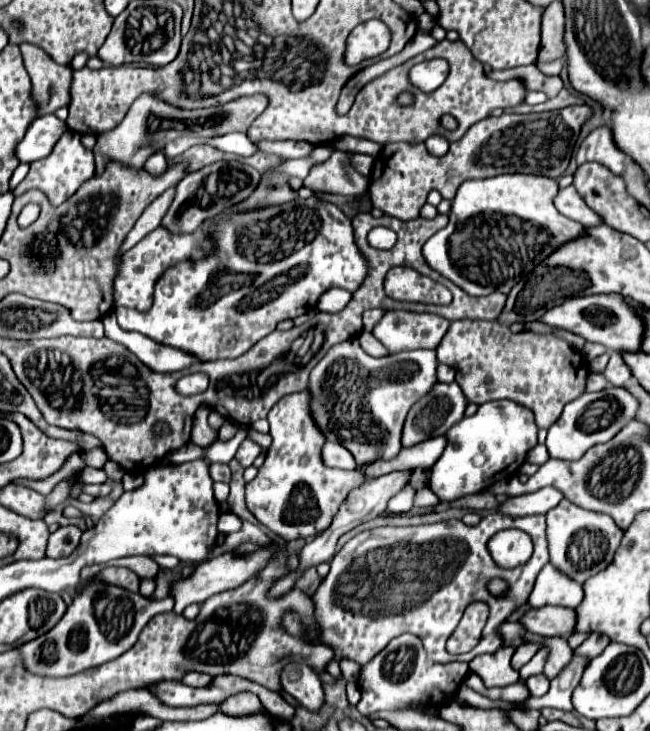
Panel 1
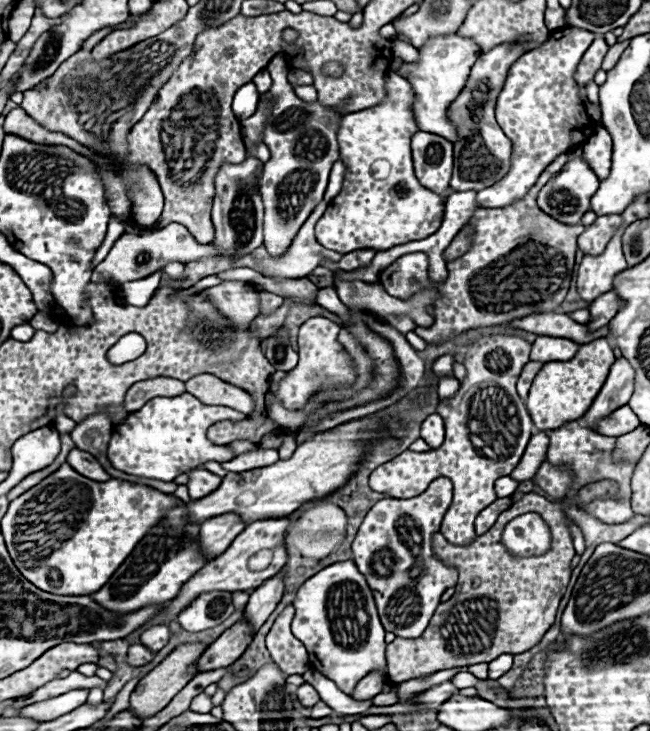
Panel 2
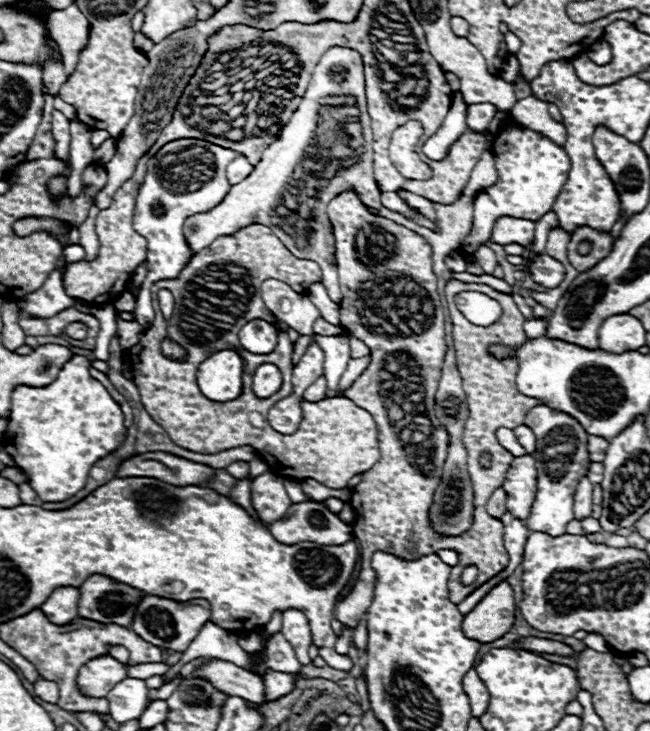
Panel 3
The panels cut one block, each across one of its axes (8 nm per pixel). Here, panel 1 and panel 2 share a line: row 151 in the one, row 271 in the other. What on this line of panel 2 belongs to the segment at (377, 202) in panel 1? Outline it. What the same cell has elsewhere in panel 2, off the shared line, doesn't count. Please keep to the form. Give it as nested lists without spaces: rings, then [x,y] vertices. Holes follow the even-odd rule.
[[[582,148],[558,156],[540,174],[538,182],[530,188],[526,198],[518,200],[516,204],[486,210],[478,208],[468,222],[470,226],[474,226],[472,248],[464,256],[450,262],[450,276],[442,286],[430,284],[428,256],[422,252],[404,254],[380,272],[378,282],[382,282],[390,296],[408,298],[410,294],[418,292],[418,288],[436,288],[442,292],[442,298],[434,302],[434,324],[428,328],[416,328],[414,332],[418,336],[422,336],[430,344],[444,342],[468,328],[506,324],[528,314],[554,312],[564,302],[572,280],[574,256],[578,250],[576,238],[584,232],[584,226],[558,224],[558,220],[546,216],[546,212],[538,208],[536,198],[542,182],[558,174],[562,166],[578,154],[582,154]],[[412,280],[416,280],[416,284]]]

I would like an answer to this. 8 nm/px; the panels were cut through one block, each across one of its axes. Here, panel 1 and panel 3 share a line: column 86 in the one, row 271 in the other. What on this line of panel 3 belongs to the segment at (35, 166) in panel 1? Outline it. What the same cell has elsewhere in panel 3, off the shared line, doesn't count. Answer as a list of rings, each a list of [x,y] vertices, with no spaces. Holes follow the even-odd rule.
[[[180,138],[168,142],[158,150],[156,156],[148,160],[148,172],[144,184],[136,198],[134,212],[134,230],[142,234],[148,242],[148,276],[136,296],[136,320],[142,326],[150,326],[154,320],[152,310],[152,294],[150,286],[156,280],[176,278],[180,270],[190,262],[190,250],[182,234],[182,224],[186,216],[194,212],[208,212],[218,206],[226,192],[230,190],[230,182],[226,178],[226,166],[238,156],[238,152],[230,148],[222,148],[204,140]]]

